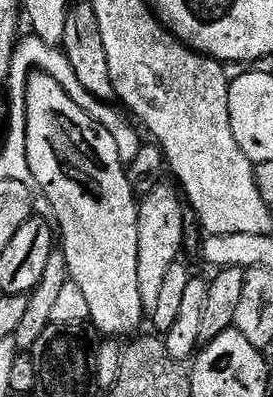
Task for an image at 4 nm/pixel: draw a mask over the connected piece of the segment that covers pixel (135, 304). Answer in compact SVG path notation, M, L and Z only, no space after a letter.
M34 72L29 75L25 89L25 143L32 185L39 194L41 189L53 209L52 221L59 231L60 249L65 251L65 266L70 279L83 288L91 326L105 334L101 336L113 340L124 339L124 334L136 335L141 317L147 314L139 296L139 198L133 193L127 163L119 156L111 132L87 116L50 74Z

